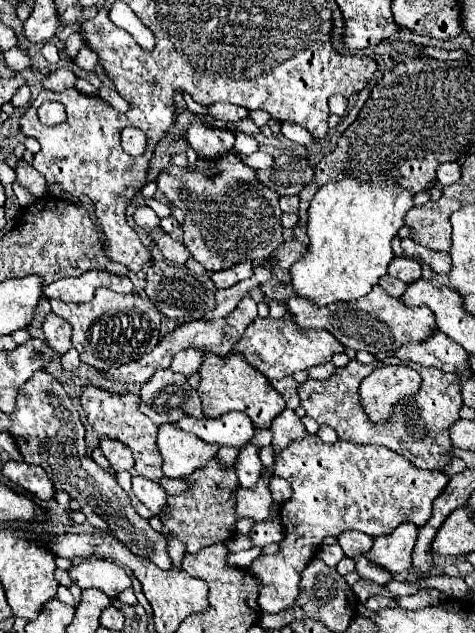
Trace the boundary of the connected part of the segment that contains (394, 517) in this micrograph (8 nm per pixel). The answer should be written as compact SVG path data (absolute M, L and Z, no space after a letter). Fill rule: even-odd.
M305 436L301 440L291 442L275 460L275 476L285 478L291 484L291 500L281 508L281 522L285 526L283 546L273 556L259 556L249 566L249 572L261 582L261 596L257 598L259 608L263 612L281 612L293 606L299 596L299 578L311 554L321 544L325 536L339 536L347 530L359 530L371 538L379 538L391 534L399 524L411 522L415 526L423 526L431 516L431 504L447 486L447 476L441 472L429 472L413 466L401 454L391 452L385 446L373 444L353 444L349 440L337 440L333 446L321 442L319 436Z

